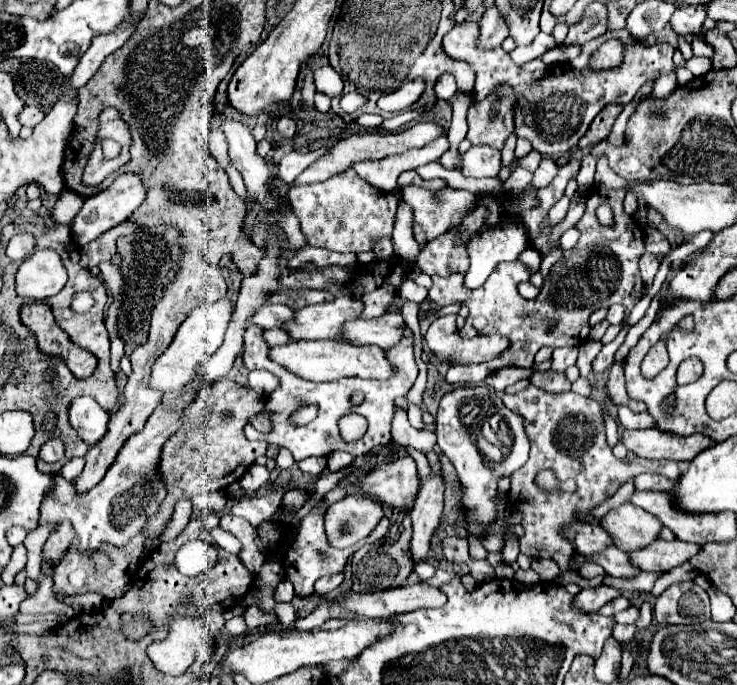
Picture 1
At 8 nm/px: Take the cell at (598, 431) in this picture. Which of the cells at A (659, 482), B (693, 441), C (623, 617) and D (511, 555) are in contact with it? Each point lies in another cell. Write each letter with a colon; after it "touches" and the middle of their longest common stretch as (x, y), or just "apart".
A: touches (655, 473)
B: touches (660, 458)
C: apart
D: touches (519, 546)

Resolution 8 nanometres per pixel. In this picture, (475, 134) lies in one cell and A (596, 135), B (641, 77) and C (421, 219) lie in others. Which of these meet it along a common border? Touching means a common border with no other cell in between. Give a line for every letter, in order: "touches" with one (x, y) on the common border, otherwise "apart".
A: apart
B: touches (499, 86)
C: apart

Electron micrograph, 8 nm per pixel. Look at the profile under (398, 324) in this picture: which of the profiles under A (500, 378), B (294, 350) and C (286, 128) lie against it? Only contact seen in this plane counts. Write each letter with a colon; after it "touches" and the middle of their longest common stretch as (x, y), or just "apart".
A: apart
B: touches (364, 344)
C: apart

